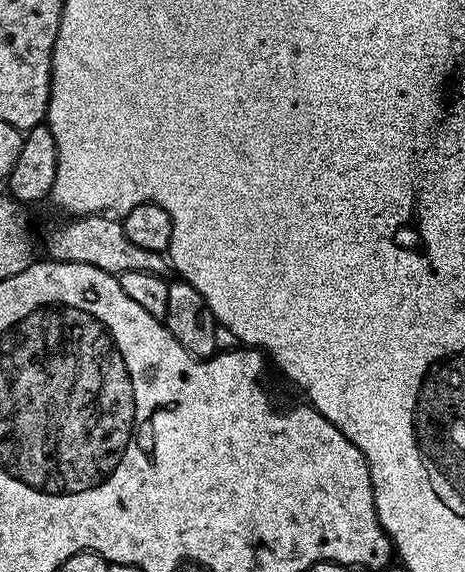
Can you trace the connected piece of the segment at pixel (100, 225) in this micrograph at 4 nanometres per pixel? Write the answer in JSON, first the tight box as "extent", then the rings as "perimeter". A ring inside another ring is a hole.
{"extent":[45,215,167,277],"perimeter":[[[113,215],[75,216],[63,221],[63,224],[58,224],[46,232],[45,255],[49,259],[96,266],[96,270],[104,270],[109,276],[118,276],[123,272],[147,272],[161,277],[167,275],[167,257],[161,252],[144,250],[128,242],[128,238],[120,234],[119,221]]]}

